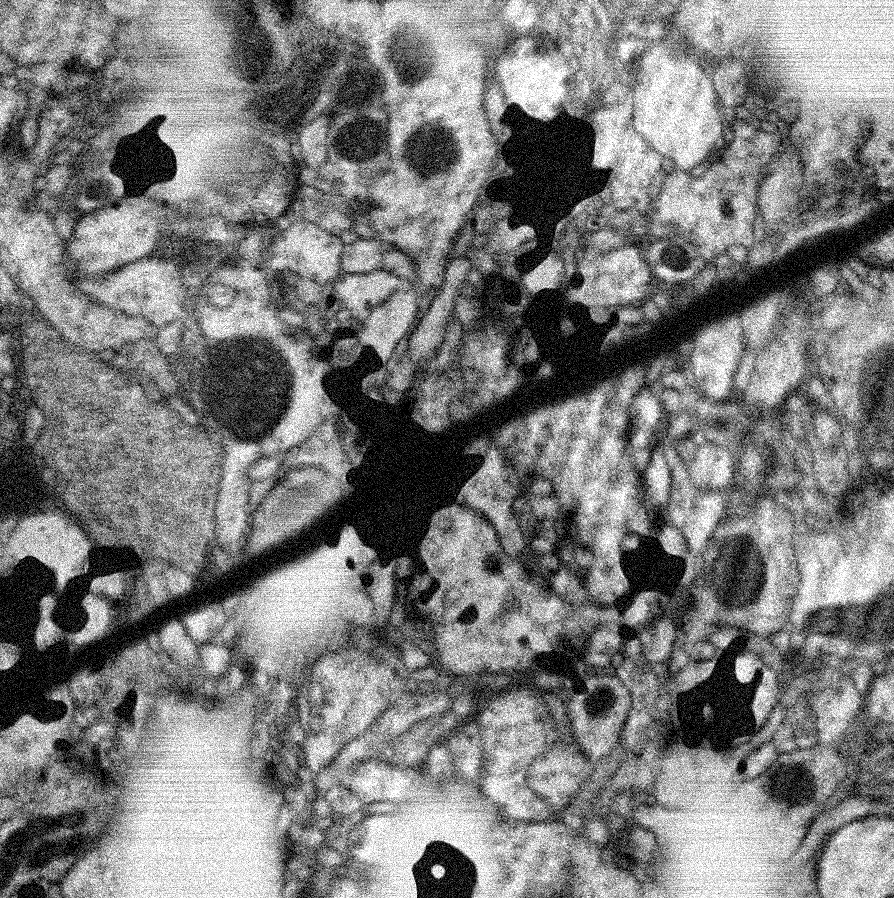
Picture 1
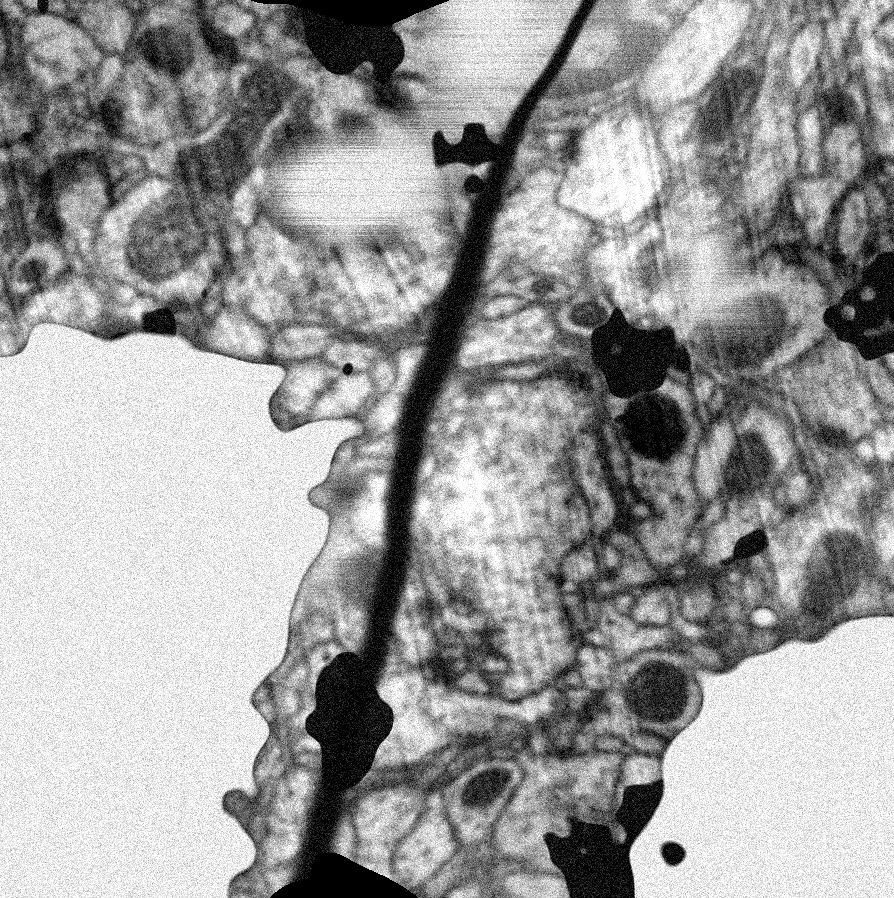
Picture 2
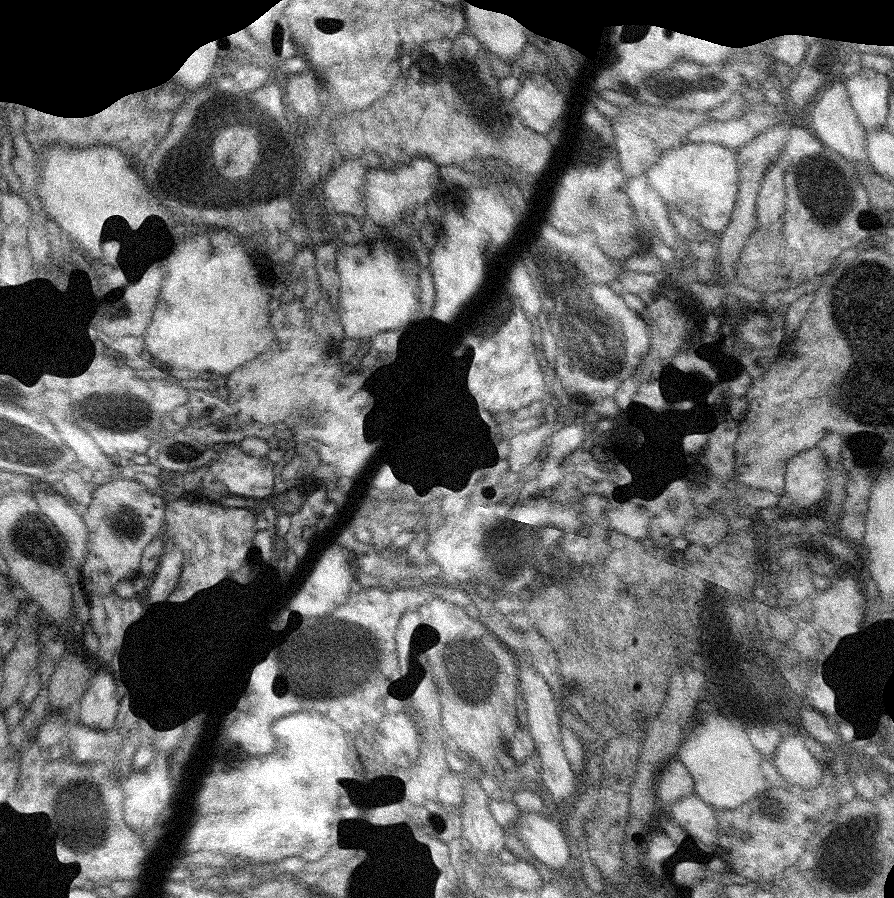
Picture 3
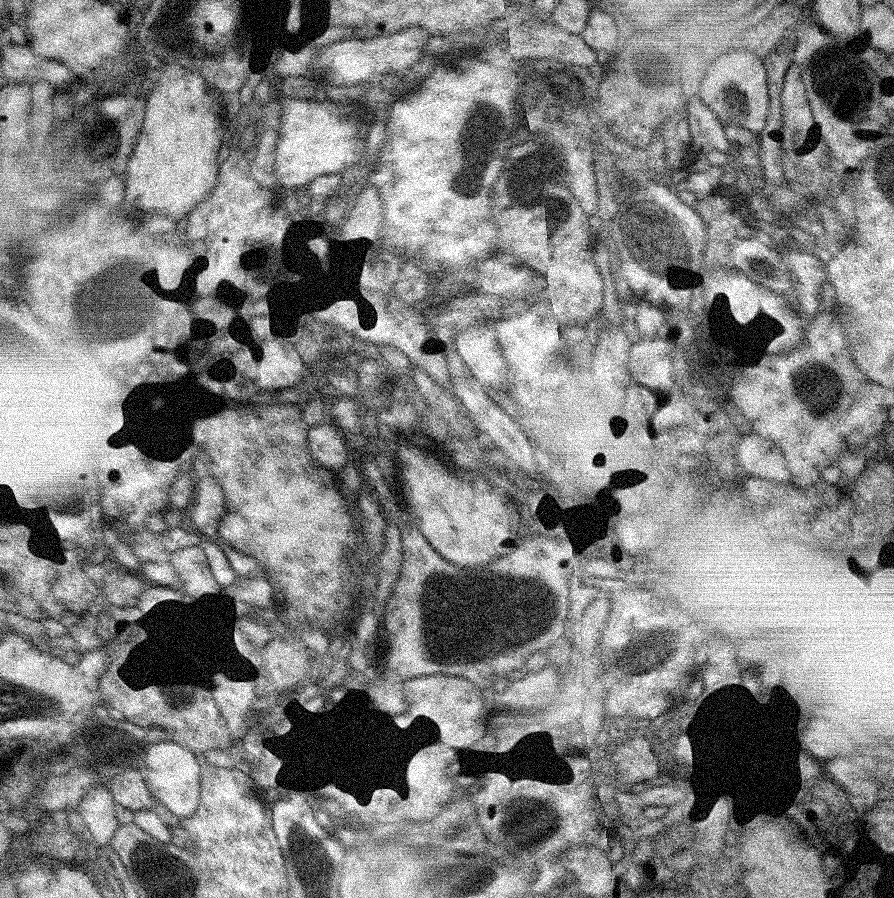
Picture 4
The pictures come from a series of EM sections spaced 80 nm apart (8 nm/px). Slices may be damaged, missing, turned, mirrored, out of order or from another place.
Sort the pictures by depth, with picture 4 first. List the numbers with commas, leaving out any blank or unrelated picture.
4, 3, 2, 1

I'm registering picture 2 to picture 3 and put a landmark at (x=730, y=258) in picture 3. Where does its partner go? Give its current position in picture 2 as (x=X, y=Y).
(x=27, y=121)

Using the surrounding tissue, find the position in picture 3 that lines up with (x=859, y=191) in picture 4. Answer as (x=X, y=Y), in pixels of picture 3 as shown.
(x=810, y=309)

